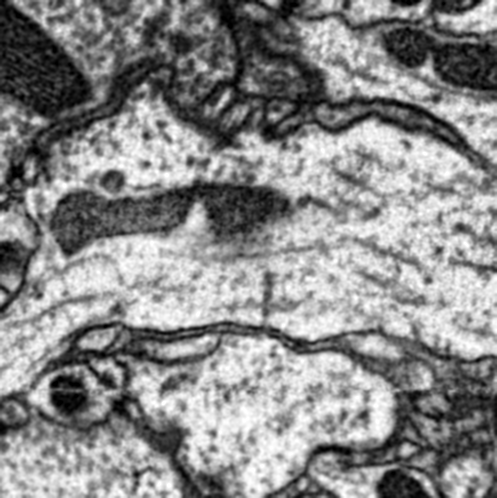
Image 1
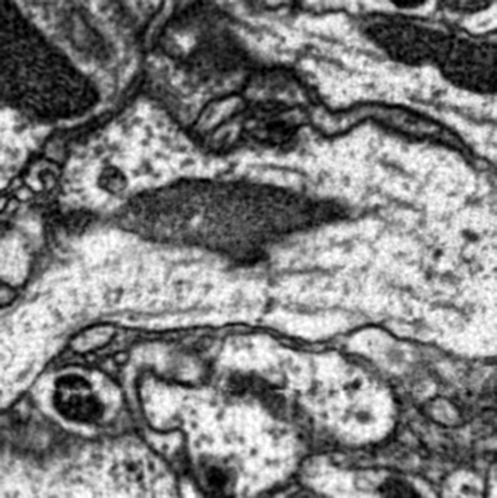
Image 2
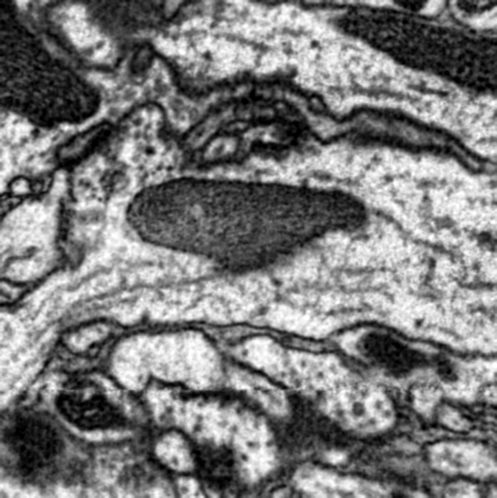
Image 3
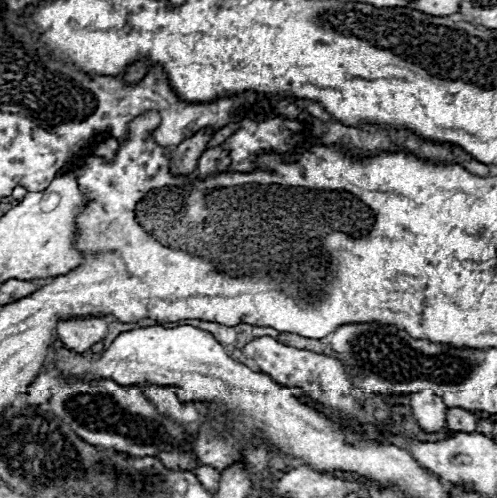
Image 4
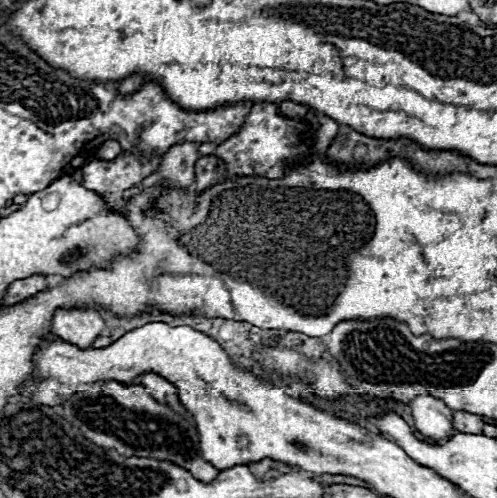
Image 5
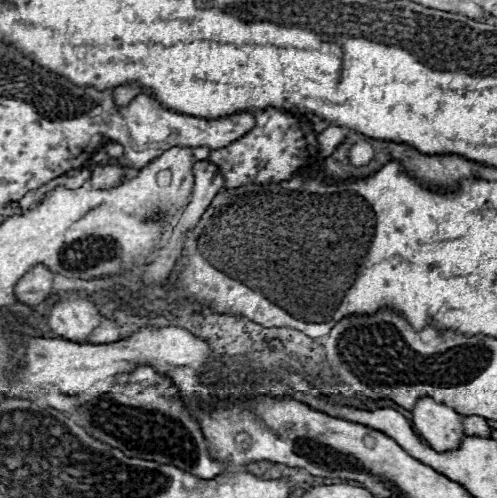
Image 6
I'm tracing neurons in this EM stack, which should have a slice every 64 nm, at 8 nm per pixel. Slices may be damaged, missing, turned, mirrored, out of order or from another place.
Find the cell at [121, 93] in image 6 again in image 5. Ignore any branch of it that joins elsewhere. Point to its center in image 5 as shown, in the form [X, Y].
[132, 85]

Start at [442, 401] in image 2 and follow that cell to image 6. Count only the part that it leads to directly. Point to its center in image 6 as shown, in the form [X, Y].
[472, 425]

